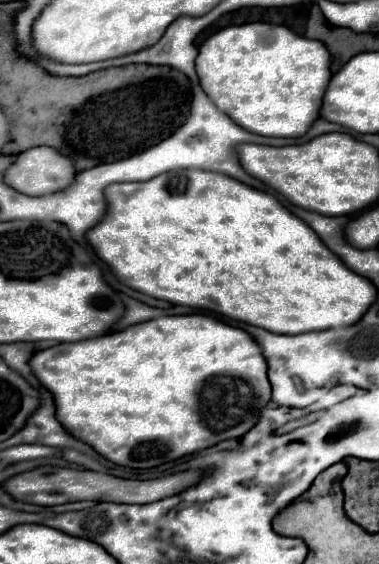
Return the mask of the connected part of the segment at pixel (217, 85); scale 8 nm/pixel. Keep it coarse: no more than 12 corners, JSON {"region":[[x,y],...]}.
{"region":[[229,26],[199,50],[241,128],[299,138],[331,80],[323,42]]}

